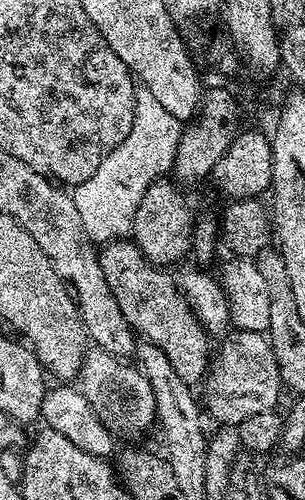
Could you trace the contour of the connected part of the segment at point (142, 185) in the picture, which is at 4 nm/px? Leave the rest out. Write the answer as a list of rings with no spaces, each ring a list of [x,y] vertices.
[[[139,88],[135,92],[132,131],[128,131],[124,143],[117,145],[104,159],[104,163],[100,163],[100,167],[96,167],[96,171],[88,175],[88,179],[84,179],[84,183],[75,185],[72,189],[76,208],[81,222],[84,223],[84,231],[92,242],[98,245],[109,244],[111,241],[129,238],[133,234],[134,216],[144,197],[144,191],[148,191],[152,182],[165,178],[171,172],[183,126],[183,122],[178,121],[176,115],[172,115],[153,97],[152,91]]]

